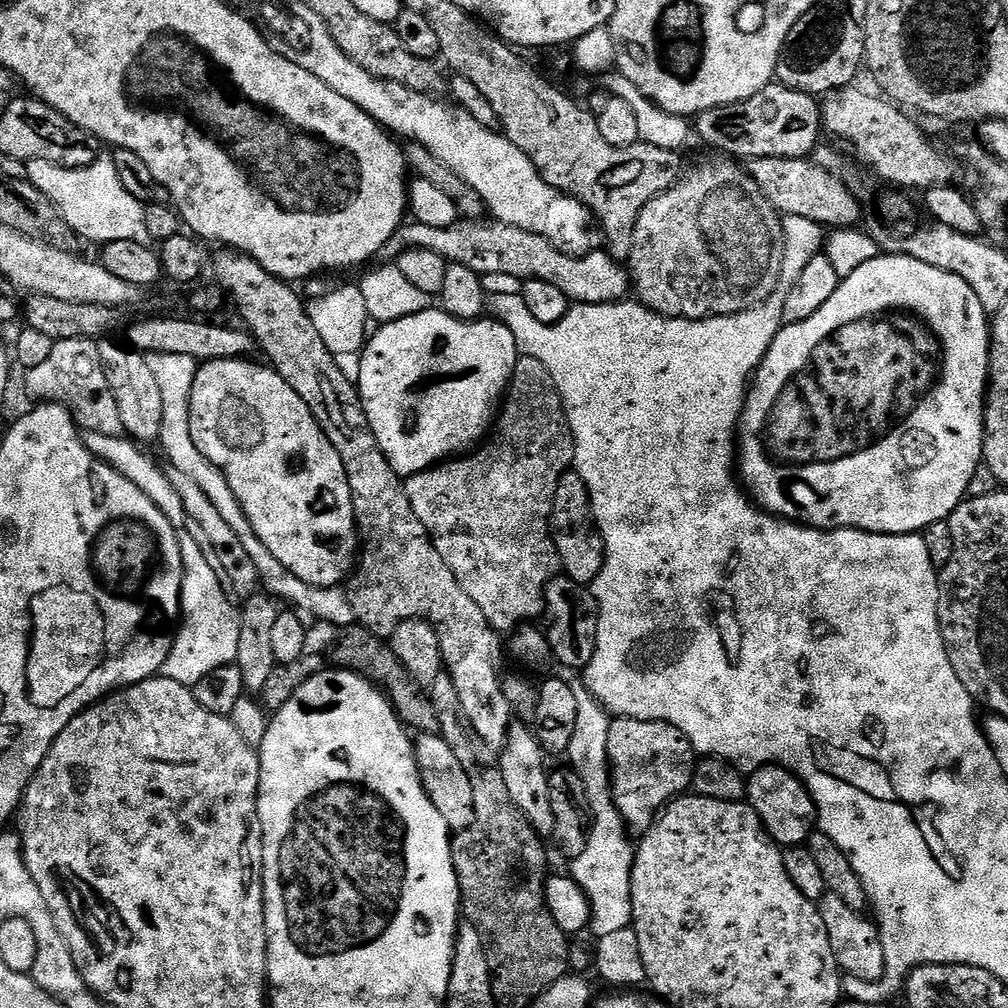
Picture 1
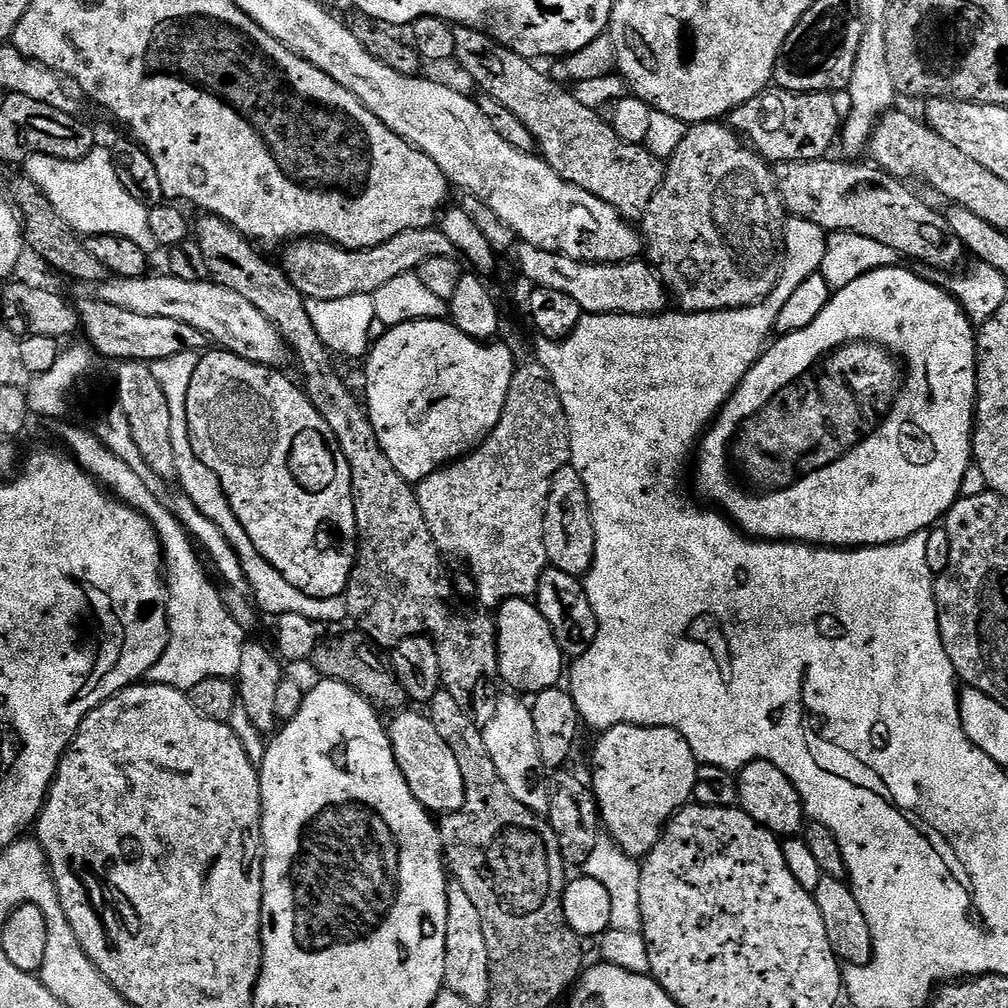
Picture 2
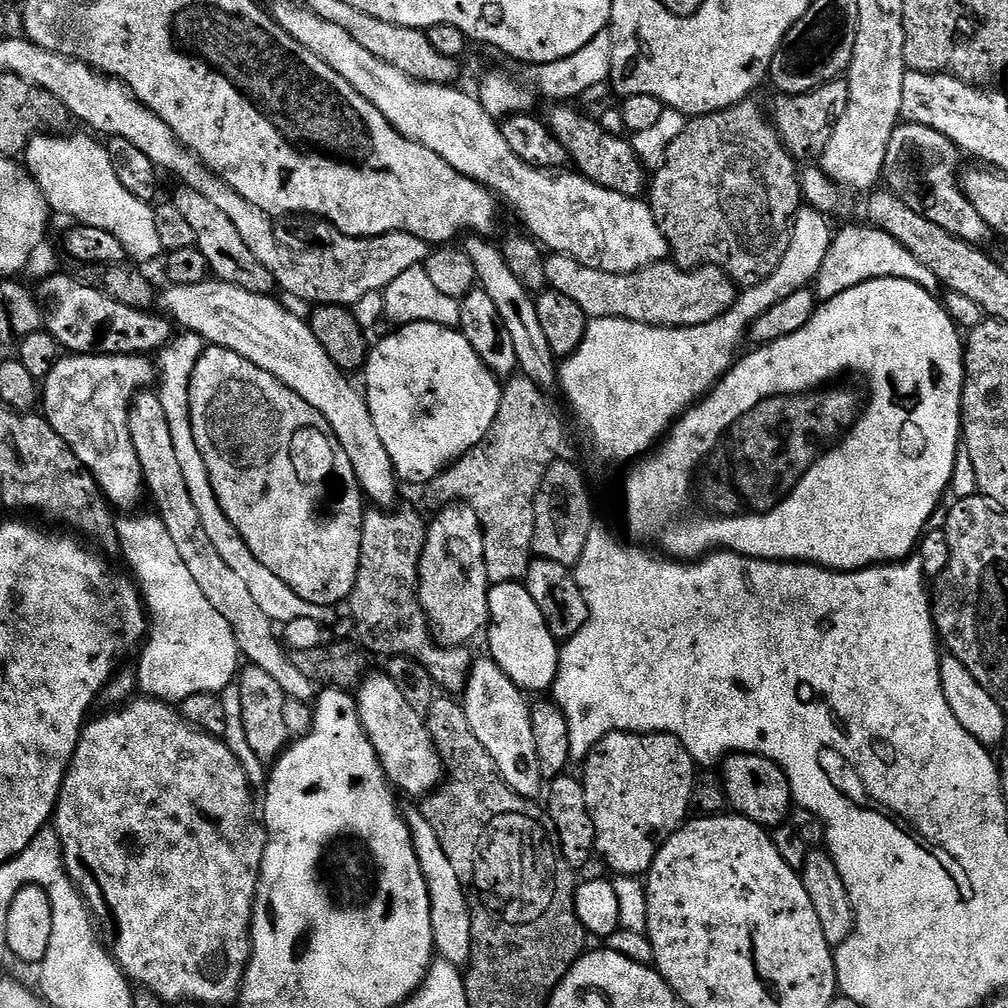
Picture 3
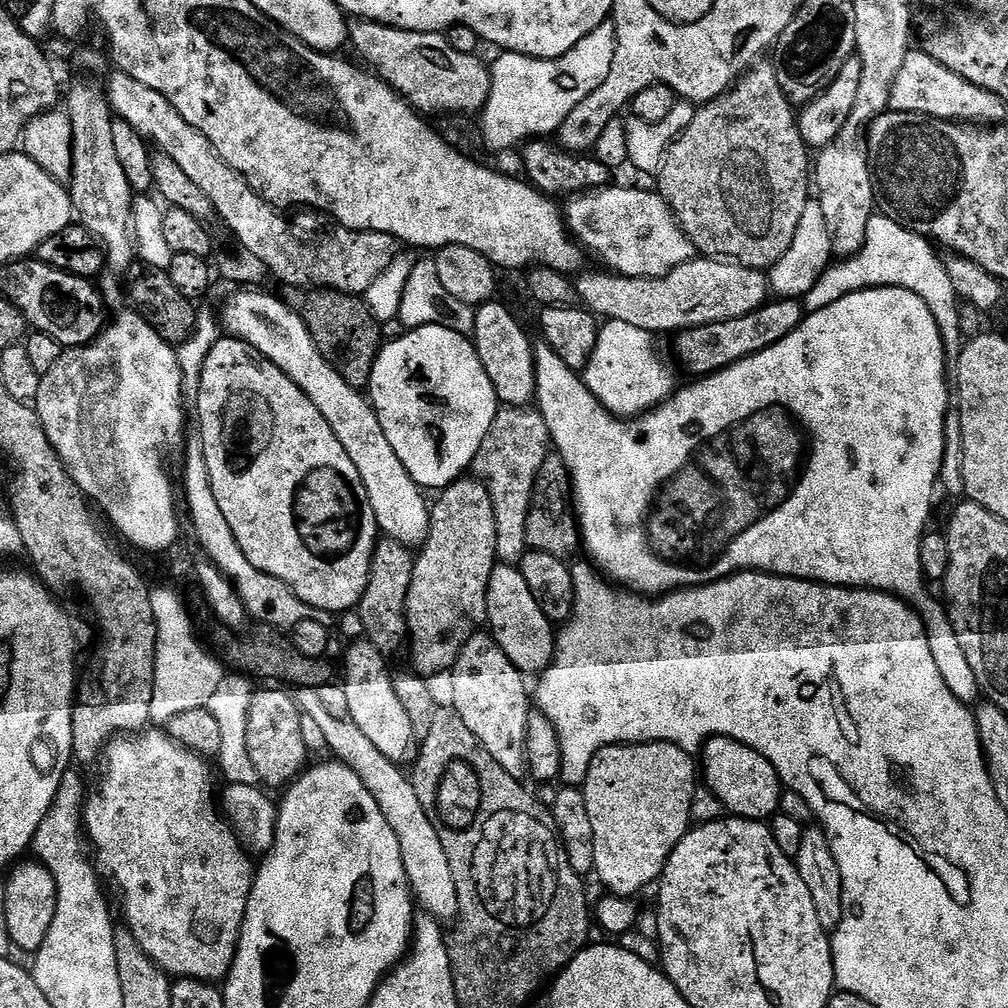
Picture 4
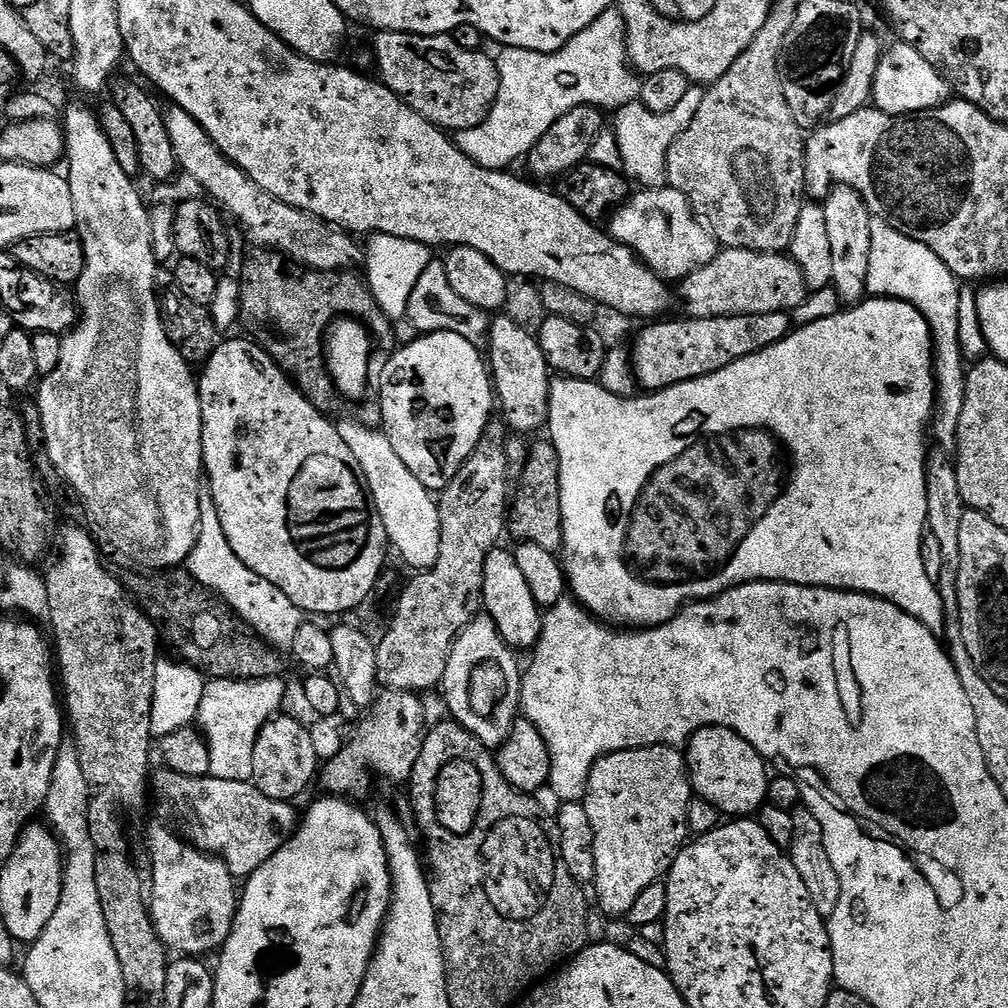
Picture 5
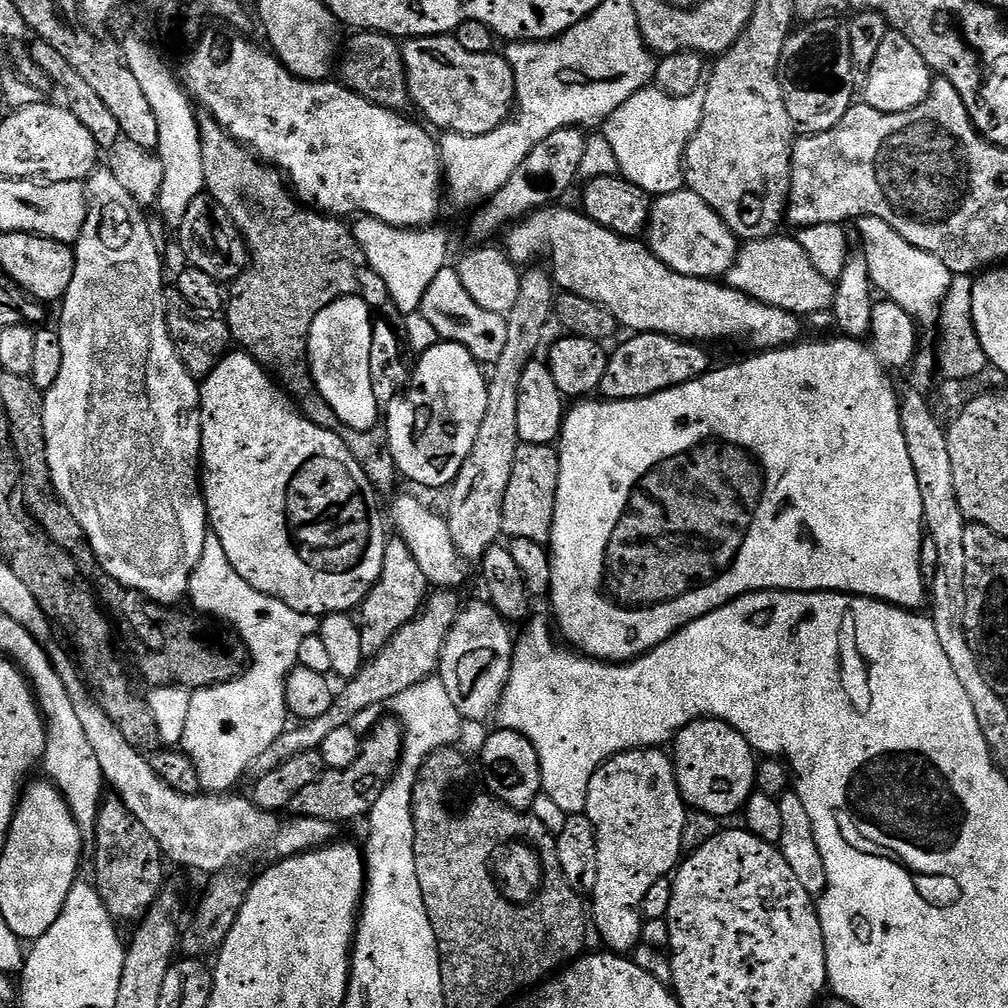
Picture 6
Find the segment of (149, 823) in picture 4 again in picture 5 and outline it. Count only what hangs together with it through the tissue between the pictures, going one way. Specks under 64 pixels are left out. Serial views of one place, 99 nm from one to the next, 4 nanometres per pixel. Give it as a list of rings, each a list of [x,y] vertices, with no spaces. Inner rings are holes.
[[[160,824],[154,825],[148,832],[148,852],[152,855],[152,888],[150,884],[150,913],[152,924],[157,932],[158,938],[168,950],[171,950],[173,953],[176,951],[176,954],[184,958],[204,958],[207,957],[207,952],[213,952],[213,954],[219,953],[223,949],[226,938],[230,934],[238,907],[238,880],[230,874],[230,870],[224,865],[224,861],[219,856],[210,856],[207,852],[202,852],[200,849],[192,847],[184,839],[183,835],[177,834],[175,831],[173,832],[168,828],[163,828]]]

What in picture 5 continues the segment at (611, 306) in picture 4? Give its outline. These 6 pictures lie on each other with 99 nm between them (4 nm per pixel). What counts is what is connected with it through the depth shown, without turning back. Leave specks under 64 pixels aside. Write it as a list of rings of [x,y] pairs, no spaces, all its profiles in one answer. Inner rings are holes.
[[[741,248],[717,251],[716,259],[694,270],[679,281],[680,296],[691,318],[741,316],[742,314],[791,313],[810,295],[796,261],[791,255],[778,252],[751,252]]]

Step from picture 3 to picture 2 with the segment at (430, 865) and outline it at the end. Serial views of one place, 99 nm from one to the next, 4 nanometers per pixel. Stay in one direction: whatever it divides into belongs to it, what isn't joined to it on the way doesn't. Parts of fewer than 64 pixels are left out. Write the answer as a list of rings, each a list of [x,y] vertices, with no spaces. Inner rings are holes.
[[[449,883],[447,892],[444,988],[458,994],[458,998],[464,998],[474,1006],[487,1005],[489,990],[492,989],[492,978],[486,936],[482,934],[482,918],[478,918],[478,910],[474,902],[470,902],[470,894],[466,894],[466,890],[459,884]]]

